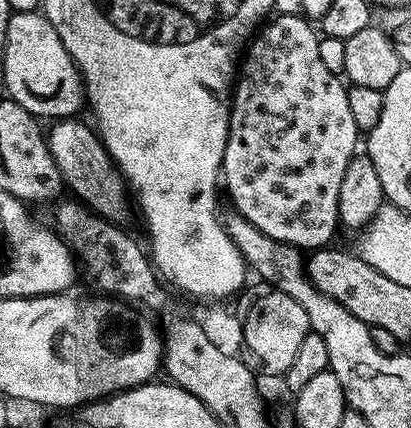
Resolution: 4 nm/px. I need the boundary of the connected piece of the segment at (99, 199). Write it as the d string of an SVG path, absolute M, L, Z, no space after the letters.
M61 118L50 123L47 128L47 139L51 158L59 166L62 185L69 188L74 197L86 208L92 210L104 220L125 222L131 208L131 193L125 178L109 156L109 151L101 142L100 136L92 127L89 128L81 118Z

